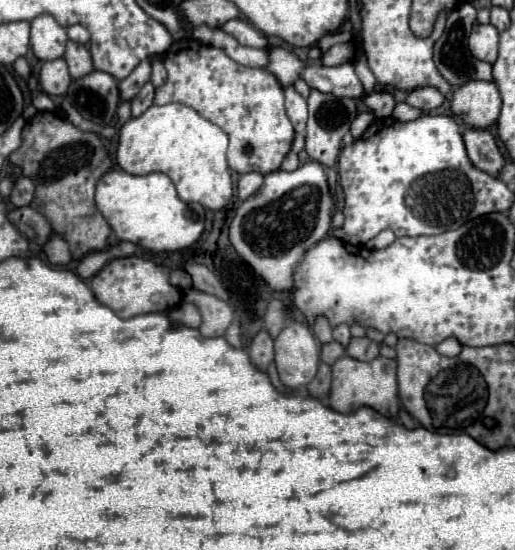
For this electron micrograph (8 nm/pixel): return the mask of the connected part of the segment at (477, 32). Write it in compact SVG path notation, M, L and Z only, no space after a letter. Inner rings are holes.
M475 24L469 36L469 50L477 60L493 64L497 60L499 32L491 24Z

